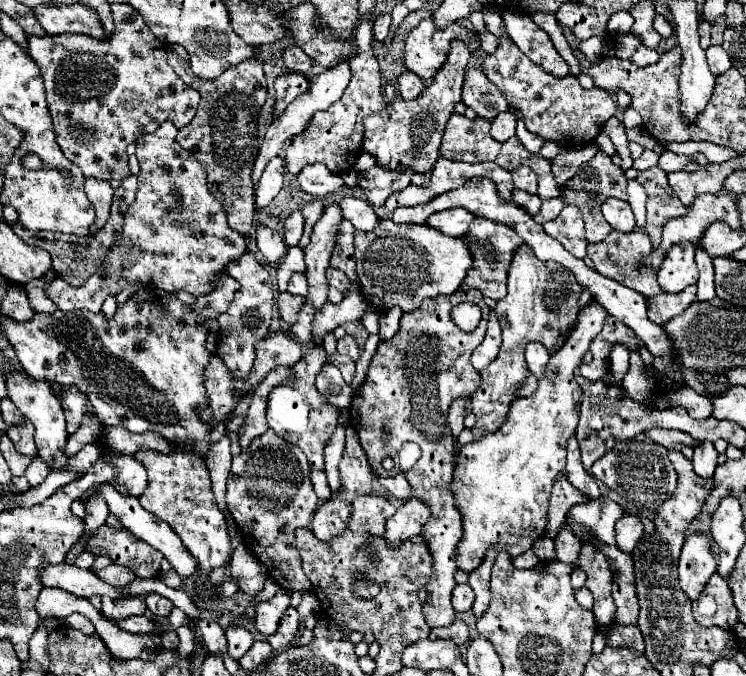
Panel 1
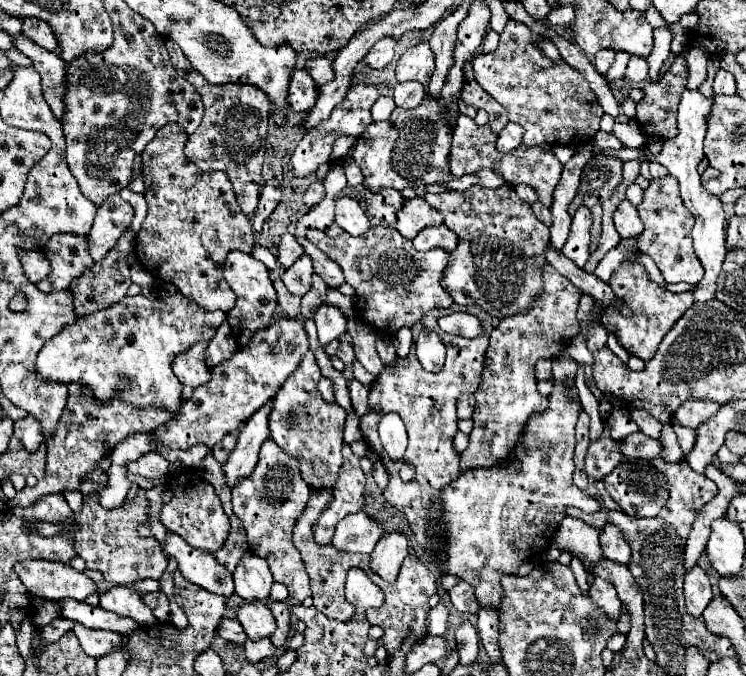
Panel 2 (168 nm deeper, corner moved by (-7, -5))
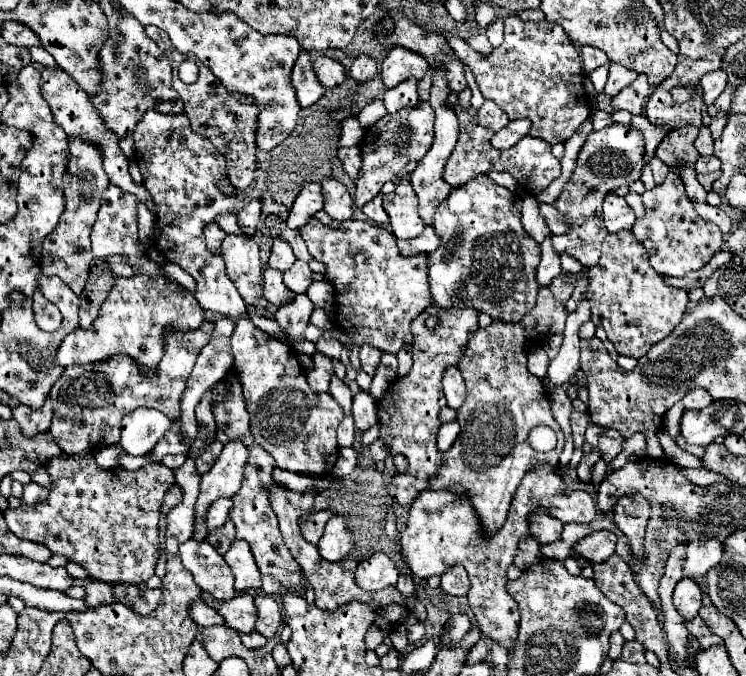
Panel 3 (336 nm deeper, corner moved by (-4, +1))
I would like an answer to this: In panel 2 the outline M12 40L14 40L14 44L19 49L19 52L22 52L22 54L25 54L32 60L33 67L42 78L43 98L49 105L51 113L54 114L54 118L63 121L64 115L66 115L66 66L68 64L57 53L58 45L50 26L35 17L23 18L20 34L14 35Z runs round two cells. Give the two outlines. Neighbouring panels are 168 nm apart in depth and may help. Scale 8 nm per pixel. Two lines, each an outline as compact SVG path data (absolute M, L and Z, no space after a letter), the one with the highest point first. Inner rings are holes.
M26 17L22 19L20 34L28 38L28 41L35 42L49 52L57 52L55 34L46 22L38 20L35 17Z
M16 34L12 37L19 52L28 56L32 60L33 67L42 78L43 98L54 114L54 118L63 121L66 115L66 62L60 58L57 52L49 52L28 41L23 34Z

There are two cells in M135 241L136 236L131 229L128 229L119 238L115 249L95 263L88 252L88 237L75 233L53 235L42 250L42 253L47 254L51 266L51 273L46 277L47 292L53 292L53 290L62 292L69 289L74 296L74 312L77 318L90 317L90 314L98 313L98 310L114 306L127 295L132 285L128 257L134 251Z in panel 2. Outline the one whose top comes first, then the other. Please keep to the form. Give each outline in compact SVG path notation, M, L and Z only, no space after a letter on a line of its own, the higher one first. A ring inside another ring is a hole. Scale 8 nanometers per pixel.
M128 229L119 238L115 249L106 253L101 261L96 262L91 269L74 280L68 288L74 296L74 312L77 318L90 317L90 314L98 313L98 310L105 310L120 302L127 295L129 287L132 285L131 275L129 273L130 264L128 264L129 254L134 251L136 236Z
M75 233L53 235L42 253L47 254L51 273L47 278L47 292L67 290L71 283L91 269L94 259L88 252L88 237Z

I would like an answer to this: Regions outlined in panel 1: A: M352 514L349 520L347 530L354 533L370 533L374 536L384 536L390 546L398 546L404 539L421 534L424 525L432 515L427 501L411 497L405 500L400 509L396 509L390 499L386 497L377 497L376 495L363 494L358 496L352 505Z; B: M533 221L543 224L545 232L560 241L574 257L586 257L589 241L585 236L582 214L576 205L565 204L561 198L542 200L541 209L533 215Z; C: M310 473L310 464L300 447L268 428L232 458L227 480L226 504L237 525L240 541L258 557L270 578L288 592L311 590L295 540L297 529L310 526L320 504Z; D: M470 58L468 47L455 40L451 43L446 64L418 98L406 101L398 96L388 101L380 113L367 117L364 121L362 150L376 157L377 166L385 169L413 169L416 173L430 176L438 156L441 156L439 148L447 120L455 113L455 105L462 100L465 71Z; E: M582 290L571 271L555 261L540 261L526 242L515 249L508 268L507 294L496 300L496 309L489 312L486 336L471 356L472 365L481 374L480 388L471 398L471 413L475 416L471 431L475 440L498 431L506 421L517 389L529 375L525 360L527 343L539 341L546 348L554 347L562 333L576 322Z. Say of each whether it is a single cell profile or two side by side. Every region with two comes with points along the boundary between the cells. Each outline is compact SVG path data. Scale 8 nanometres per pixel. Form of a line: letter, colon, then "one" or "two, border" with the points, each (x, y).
A: two, border (397, 509), (387, 520), (384, 535)
B: two, border (565, 204), (555, 217), (552, 217), (543, 224)
C: one
D: one
E: two, border (494, 311), (500, 326), (501, 342), (496, 355), (479, 371)

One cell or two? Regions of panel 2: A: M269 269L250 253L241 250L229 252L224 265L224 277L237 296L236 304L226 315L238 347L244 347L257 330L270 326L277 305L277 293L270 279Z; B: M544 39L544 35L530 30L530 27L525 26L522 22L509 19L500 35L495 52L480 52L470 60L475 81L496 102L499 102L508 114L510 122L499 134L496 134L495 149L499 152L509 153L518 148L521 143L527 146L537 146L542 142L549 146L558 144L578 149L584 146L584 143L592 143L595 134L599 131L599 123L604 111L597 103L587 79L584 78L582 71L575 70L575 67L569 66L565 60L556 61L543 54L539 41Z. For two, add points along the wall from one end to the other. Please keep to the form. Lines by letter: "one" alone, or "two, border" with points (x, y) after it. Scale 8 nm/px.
A: one
B: two, border (510, 121), (517, 123), (522, 128), (522, 142)

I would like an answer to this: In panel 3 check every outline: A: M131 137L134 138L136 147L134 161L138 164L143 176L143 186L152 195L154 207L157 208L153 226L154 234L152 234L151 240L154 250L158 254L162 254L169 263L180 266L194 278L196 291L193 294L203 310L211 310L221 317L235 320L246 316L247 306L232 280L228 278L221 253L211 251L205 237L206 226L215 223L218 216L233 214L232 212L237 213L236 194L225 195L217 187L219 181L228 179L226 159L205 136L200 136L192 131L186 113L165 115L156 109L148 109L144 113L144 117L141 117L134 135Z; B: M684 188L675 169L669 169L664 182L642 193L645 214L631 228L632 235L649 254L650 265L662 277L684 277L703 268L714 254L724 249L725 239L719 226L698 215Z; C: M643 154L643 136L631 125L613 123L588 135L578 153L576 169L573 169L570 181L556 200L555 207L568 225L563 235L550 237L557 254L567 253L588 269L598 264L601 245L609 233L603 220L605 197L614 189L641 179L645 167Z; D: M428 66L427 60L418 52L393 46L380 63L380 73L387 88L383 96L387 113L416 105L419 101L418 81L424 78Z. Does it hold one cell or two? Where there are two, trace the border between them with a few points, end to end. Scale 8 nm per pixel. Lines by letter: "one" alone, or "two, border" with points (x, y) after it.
A: one
B: one
C: one
D: two, border (417, 81), (412, 77), (408, 77), (393, 87), (387, 88)

